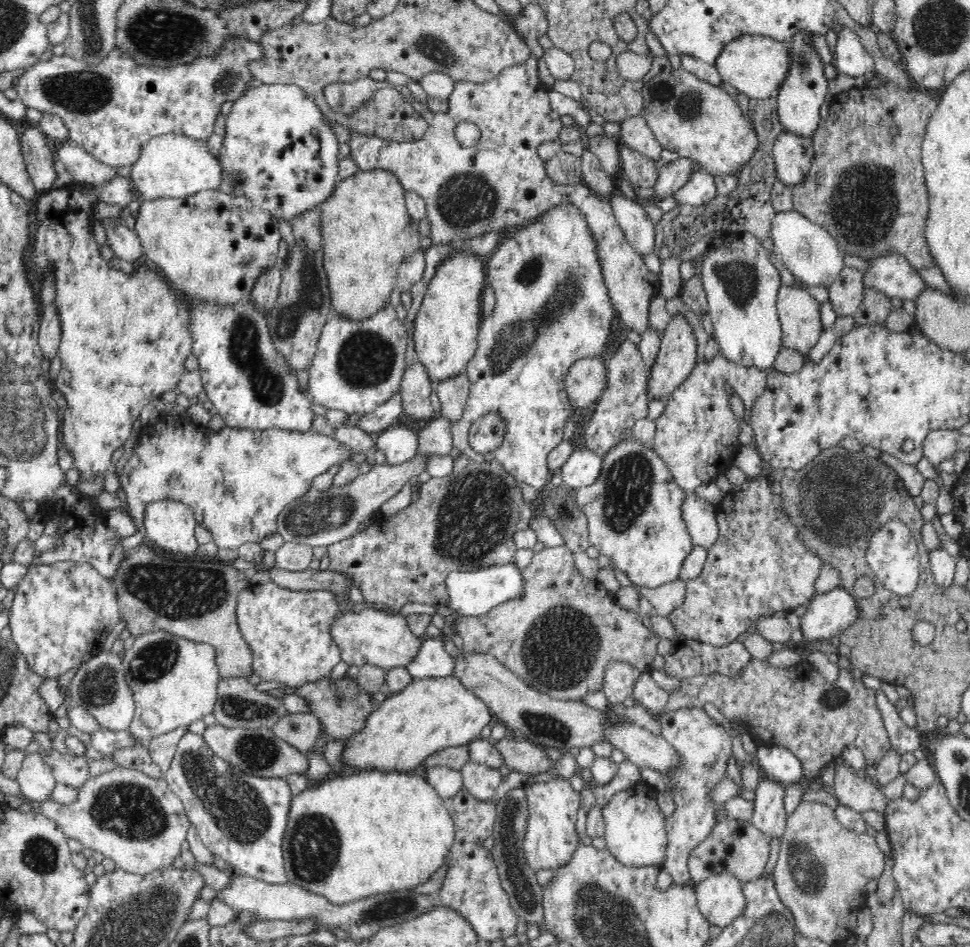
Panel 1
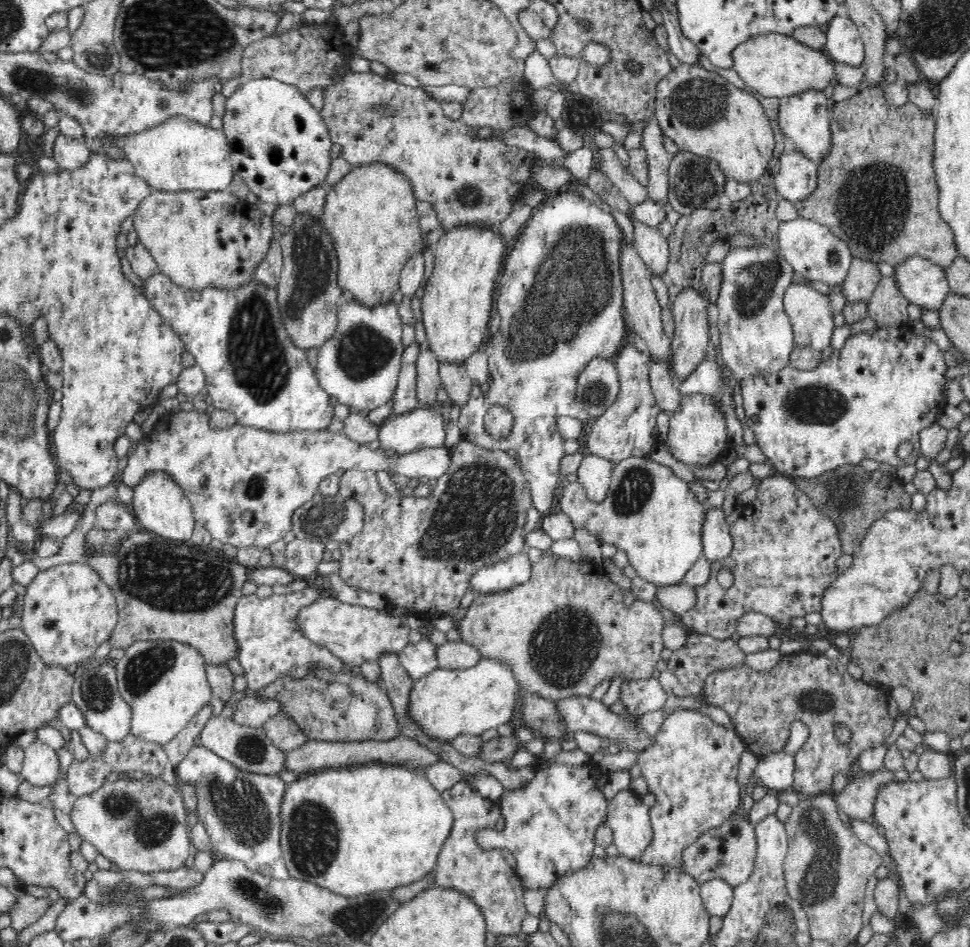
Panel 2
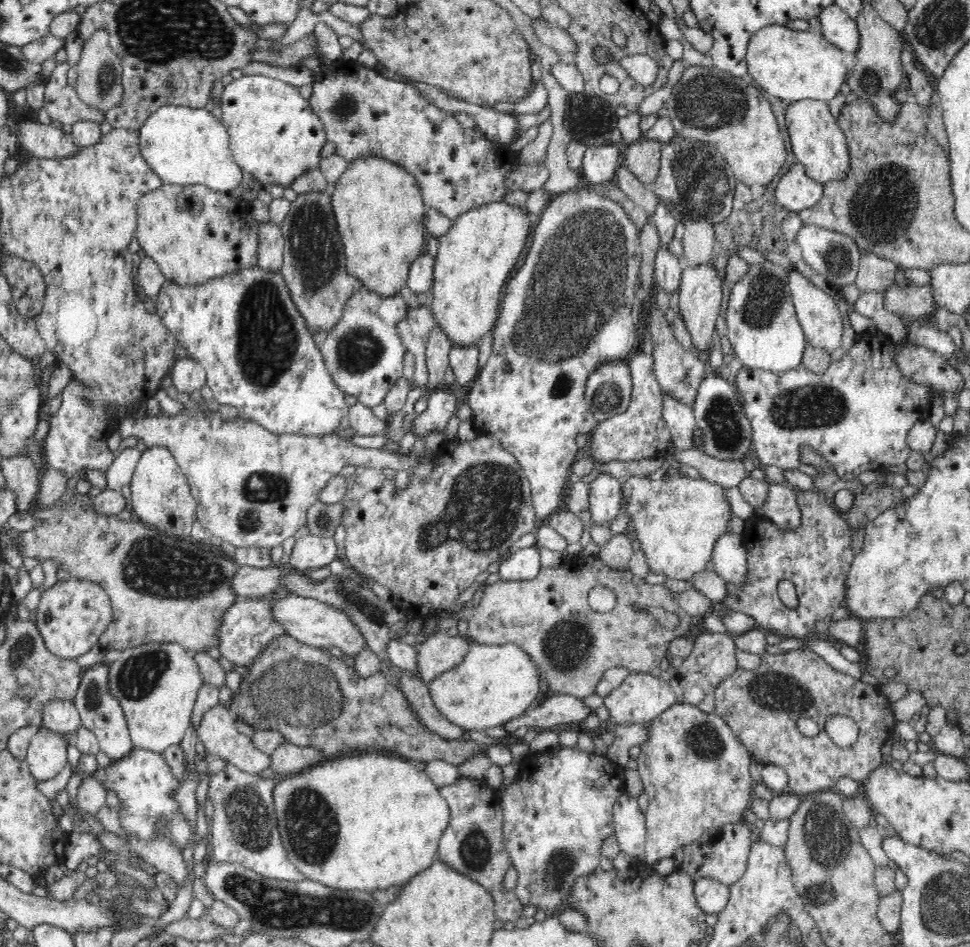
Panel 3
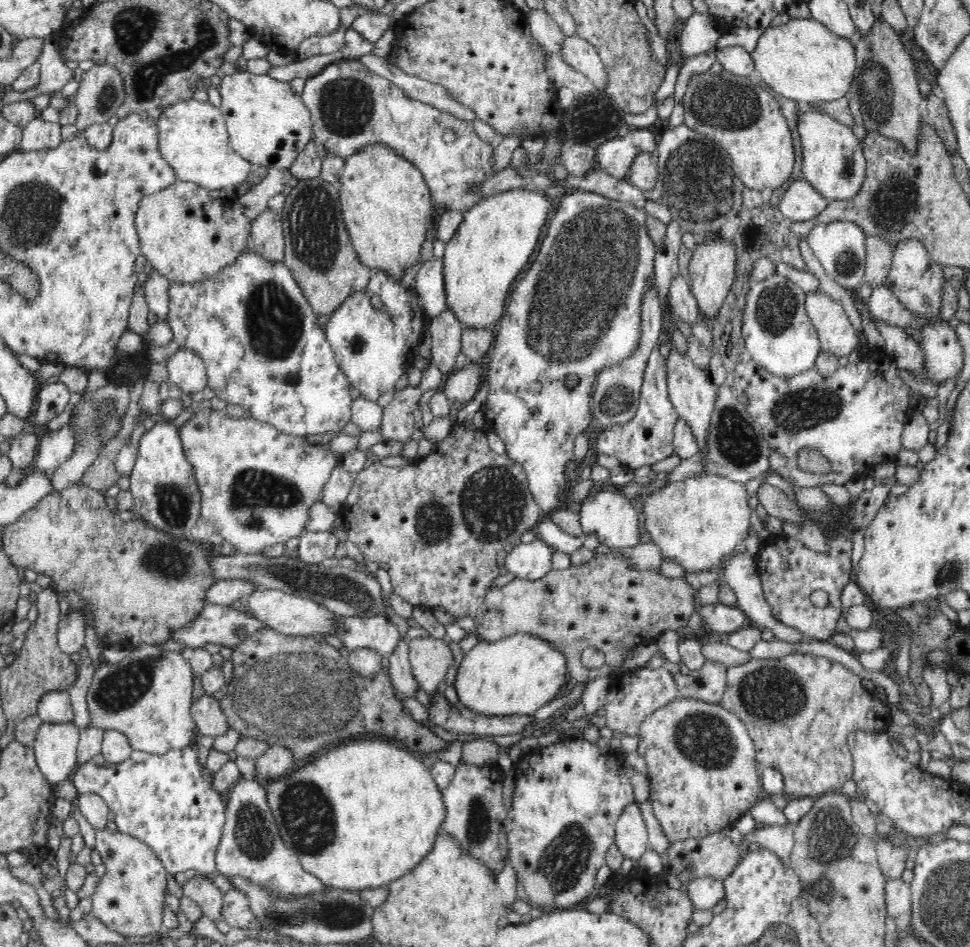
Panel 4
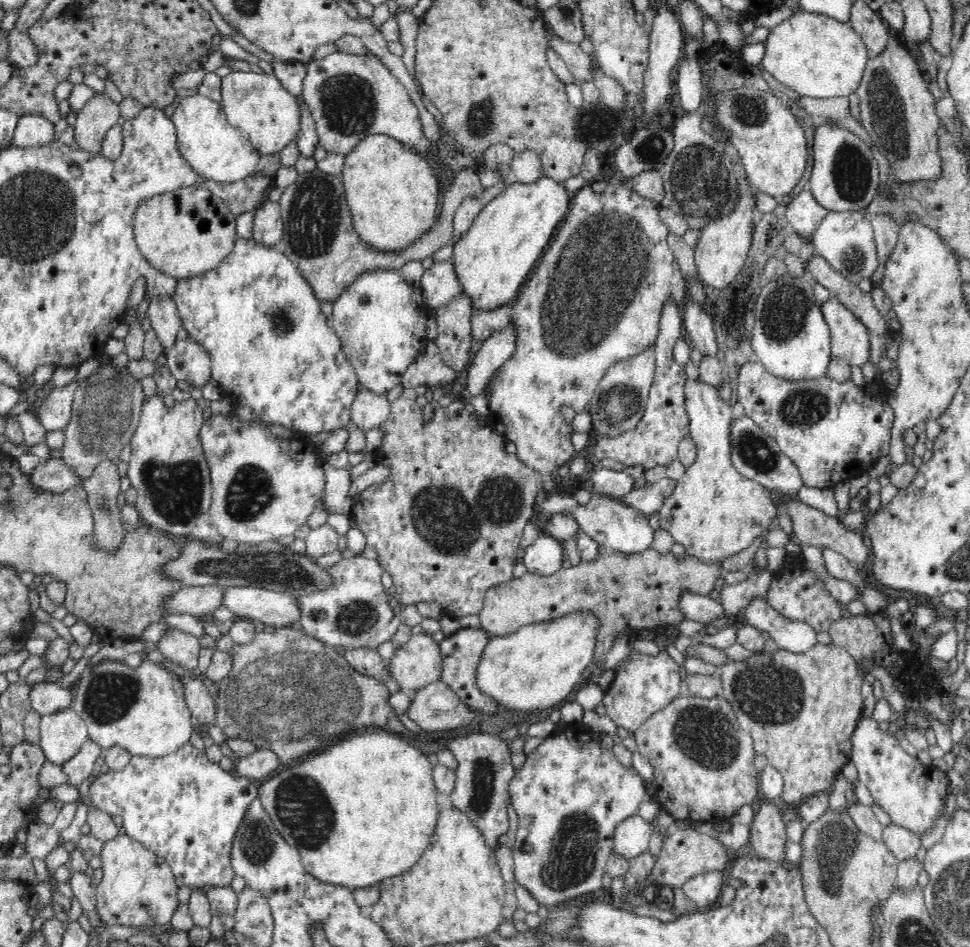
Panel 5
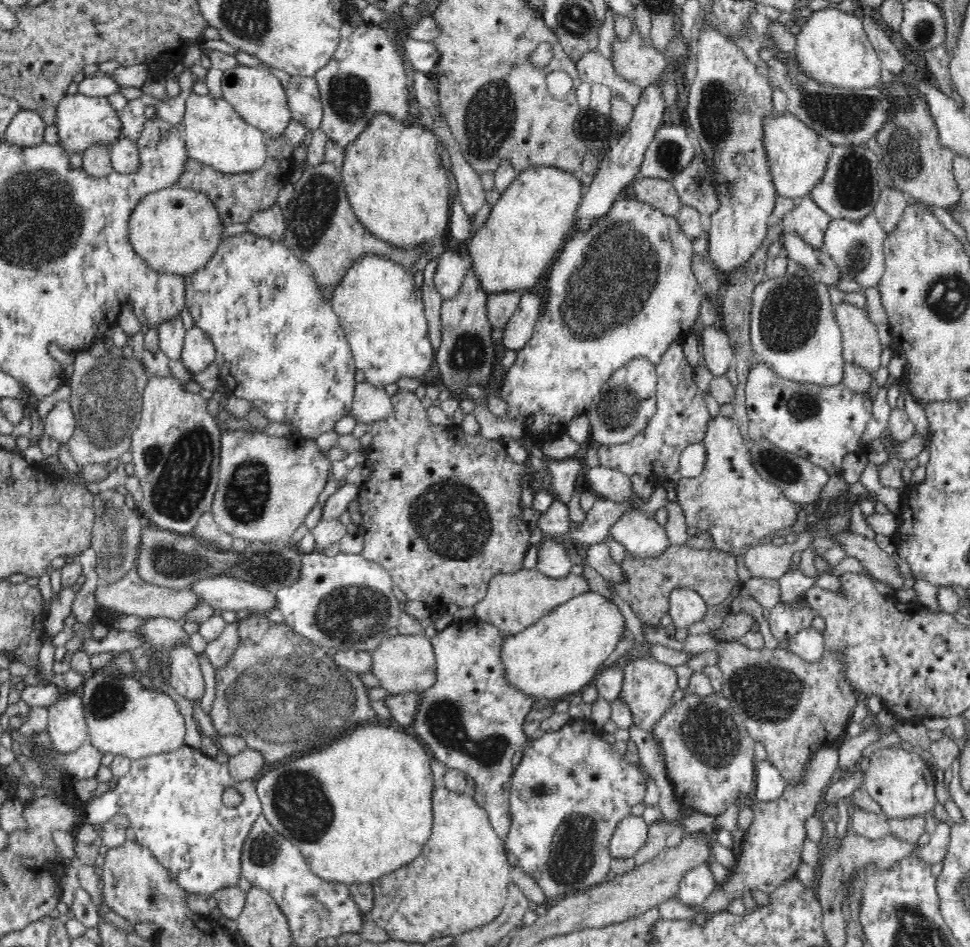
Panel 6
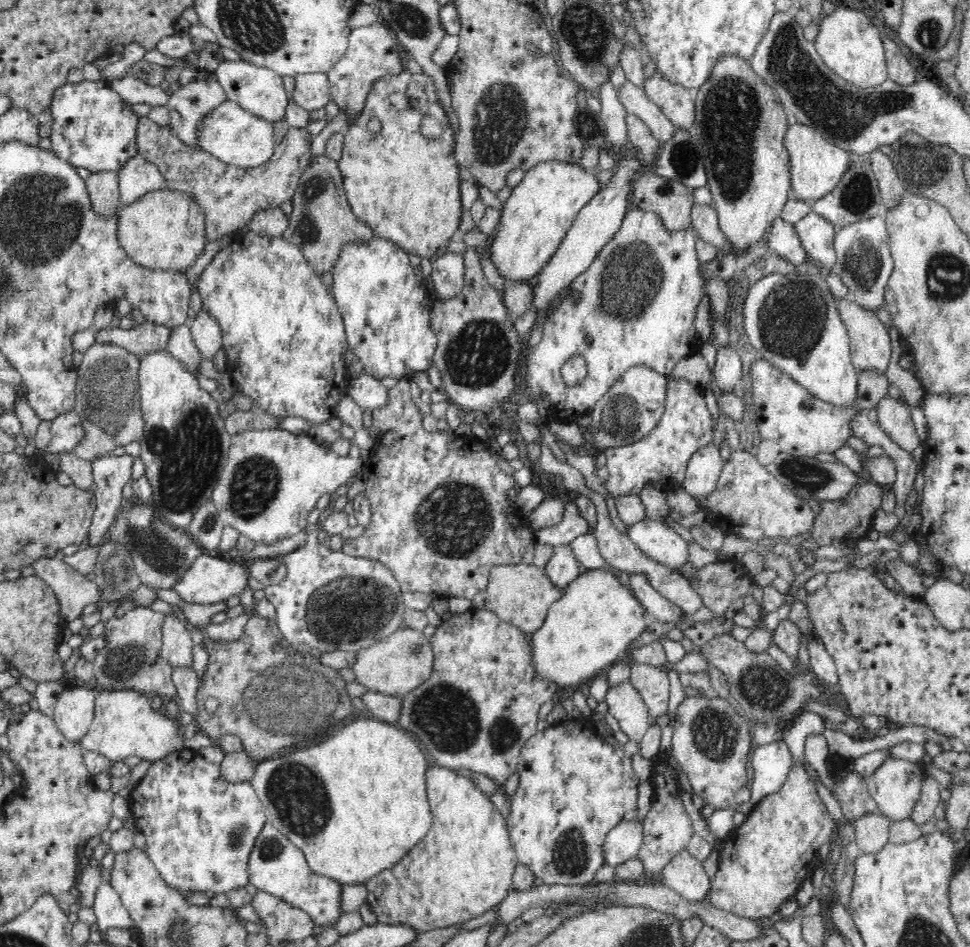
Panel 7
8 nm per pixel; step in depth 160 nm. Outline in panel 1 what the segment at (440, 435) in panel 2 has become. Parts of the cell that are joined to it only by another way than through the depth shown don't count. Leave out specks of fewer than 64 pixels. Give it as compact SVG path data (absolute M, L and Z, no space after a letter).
M398 425L394 428L388 427L379 433L375 442L376 448L383 450L388 465L398 465L410 460L418 450L419 430L406 428L406 425Z

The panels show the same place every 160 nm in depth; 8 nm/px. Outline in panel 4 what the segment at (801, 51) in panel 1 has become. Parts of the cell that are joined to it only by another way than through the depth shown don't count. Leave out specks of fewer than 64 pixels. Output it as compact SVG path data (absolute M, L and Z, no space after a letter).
M803 105L798 116L803 156L801 177L826 200L850 199L856 196L863 175L866 174L866 157L863 156L858 138L854 136L851 128L840 124L829 114L816 111L814 106Z

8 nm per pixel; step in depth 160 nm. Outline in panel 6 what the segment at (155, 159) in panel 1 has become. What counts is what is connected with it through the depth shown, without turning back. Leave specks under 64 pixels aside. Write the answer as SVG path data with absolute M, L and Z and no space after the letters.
M192 93L184 108L181 131L191 160L228 174L250 174L269 162L265 146L267 137L254 126L248 126L225 99Z

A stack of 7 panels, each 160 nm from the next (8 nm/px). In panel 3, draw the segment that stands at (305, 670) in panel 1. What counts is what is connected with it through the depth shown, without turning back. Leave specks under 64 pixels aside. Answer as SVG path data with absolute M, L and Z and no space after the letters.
M262 598L260 600L246 600L235 603L225 612L225 621L222 622L220 634L220 650L221 656L227 658L230 662L239 666L252 668L256 664L256 660L260 658L260 654L276 642L276 638L288 636L284 627L277 622L275 618L275 607L277 603L274 598Z

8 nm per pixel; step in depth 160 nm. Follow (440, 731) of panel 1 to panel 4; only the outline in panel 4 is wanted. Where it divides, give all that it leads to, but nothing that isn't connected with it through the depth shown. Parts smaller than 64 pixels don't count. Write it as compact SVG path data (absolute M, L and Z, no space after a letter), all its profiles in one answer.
M514 633L501 641L480 640L464 655L455 688L459 704L479 716L533 715L555 699L568 676L562 652L546 641L526 633Z

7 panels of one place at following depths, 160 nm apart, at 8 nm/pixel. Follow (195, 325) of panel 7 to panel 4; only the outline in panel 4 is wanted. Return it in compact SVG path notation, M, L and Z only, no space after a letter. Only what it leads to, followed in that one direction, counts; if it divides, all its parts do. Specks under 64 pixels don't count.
M180 347L166 360L169 381L183 392L198 392L206 388L207 372L202 357Z

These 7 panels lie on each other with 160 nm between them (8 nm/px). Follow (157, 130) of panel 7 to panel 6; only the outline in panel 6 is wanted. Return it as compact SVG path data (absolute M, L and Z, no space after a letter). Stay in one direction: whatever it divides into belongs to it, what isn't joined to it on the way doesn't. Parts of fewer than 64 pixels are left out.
M287 152L279 159L274 158L272 160L270 158L269 162L272 163L270 167L262 165L250 174L228 174L220 173L218 170L199 164L198 161L191 160L188 157L186 159L186 170L174 186L202 191L204 195L209 196L210 200L214 202L214 207L217 208L218 212L221 212L224 225L236 224L237 222L247 223L256 214L278 204L280 190L288 183L289 176L294 171L293 160L290 153Z

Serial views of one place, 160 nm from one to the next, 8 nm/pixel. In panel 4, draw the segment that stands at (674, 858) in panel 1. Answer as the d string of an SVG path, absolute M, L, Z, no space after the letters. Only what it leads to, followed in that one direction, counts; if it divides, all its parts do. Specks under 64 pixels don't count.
M692 698L674 699L649 714L641 722L636 737L639 743L637 752L645 759L648 768L649 801L668 847L734 826L758 802L762 785L756 771L754 741L750 740L742 721L719 703L706 703Z

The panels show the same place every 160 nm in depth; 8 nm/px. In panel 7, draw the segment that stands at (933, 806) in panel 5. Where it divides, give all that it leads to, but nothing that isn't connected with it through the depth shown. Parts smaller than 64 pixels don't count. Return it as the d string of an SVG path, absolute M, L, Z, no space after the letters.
M901 758L884 759L876 770L866 778L866 786L880 812L892 821L912 816L912 811L921 798L923 779L926 772L921 762L915 763Z

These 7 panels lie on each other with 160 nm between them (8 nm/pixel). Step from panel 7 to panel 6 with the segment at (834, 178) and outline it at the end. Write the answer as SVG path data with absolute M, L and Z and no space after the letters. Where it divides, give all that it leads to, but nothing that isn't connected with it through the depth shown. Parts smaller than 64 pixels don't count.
M770 112L763 118L763 138L765 164L767 174L774 184L777 197L790 198L796 201L809 197L810 190L823 176L826 167L826 153L818 149L818 136L809 127L806 127L801 120L785 112L779 116Z

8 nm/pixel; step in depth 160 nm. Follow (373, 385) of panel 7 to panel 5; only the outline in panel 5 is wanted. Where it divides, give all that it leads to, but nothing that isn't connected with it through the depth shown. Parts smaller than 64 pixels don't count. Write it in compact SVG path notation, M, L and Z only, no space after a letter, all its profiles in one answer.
M363 388L353 400L351 421L363 431L378 429L390 416L390 404L386 394L379 395Z

